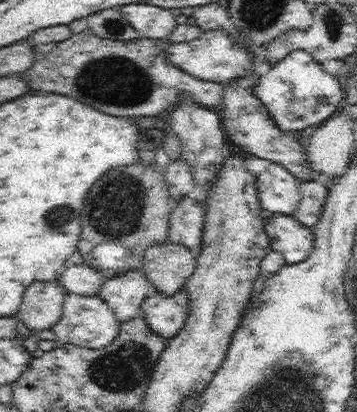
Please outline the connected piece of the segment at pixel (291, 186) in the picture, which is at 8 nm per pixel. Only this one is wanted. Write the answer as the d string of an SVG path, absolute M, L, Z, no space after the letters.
M271 162L266 171L256 177L258 197L262 209L271 213L292 215L299 207L300 180L286 167Z

